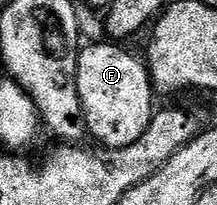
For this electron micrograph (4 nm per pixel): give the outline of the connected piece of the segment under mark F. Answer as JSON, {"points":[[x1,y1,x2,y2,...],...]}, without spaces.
{"points":[[96,43,81,50,76,58,76,84,89,136,105,143,108,149,115,149,134,145,148,131,154,114,154,88,152,76,141,60,139,63,130,52,123,51,123,46,108,43]]}

